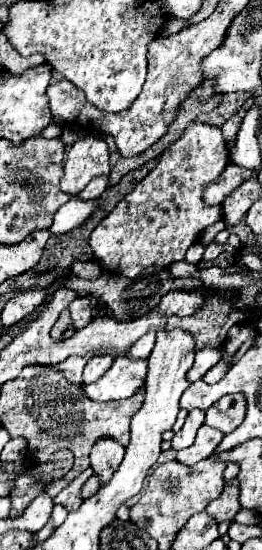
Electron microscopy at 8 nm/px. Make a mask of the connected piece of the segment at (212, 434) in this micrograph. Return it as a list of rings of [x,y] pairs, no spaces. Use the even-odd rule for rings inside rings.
[[[203,425],[195,437],[195,443],[191,447],[187,447],[185,451],[179,451],[177,453],[177,461],[185,463],[185,465],[193,465],[193,463],[199,463],[203,459],[207,459],[215,449],[217,445],[221,443],[223,439],[223,433],[219,429],[213,429],[209,425]]]

